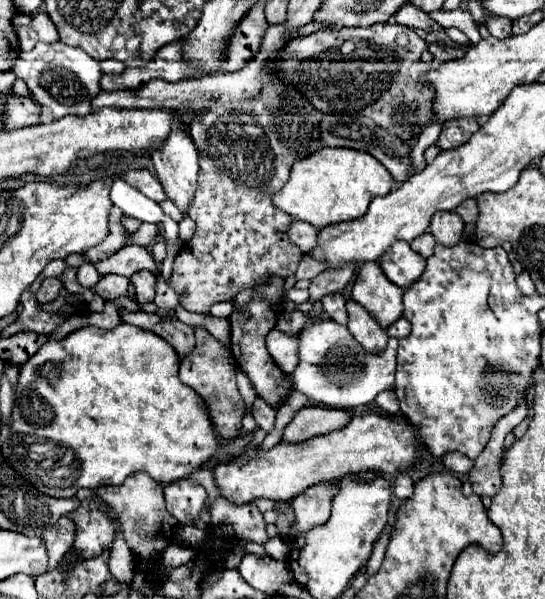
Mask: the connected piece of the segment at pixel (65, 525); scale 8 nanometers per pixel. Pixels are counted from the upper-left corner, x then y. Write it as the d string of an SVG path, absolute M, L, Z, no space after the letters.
M63 516L61 520L57 520L55 526L51 526L43 534L43 540L47 544L47 554L49 554L47 572L51 572L51 568L55 568L55 564L59 564L59 558L63 558L69 552L69 548L73 546L75 524L67 516Z

